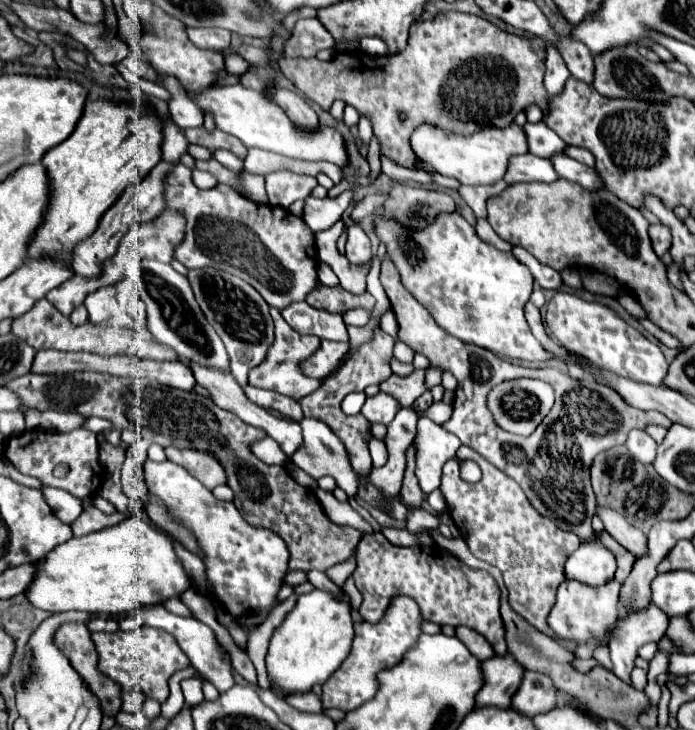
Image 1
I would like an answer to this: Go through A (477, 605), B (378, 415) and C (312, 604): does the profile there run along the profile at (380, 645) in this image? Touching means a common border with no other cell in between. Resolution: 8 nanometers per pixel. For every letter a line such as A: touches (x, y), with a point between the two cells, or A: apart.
A: touches (390, 605)
B: apart
C: touches (345, 657)

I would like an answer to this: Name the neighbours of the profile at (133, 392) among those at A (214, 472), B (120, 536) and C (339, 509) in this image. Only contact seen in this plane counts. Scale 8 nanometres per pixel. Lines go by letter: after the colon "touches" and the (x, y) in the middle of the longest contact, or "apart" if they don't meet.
A: touches (204, 451)
B: apart
C: touches (331, 519)

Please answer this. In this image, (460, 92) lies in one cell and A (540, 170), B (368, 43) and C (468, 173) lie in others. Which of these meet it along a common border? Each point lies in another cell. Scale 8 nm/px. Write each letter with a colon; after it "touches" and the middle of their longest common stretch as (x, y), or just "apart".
A: apart
B: touches (371, 56)
C: touches (451, 132)

